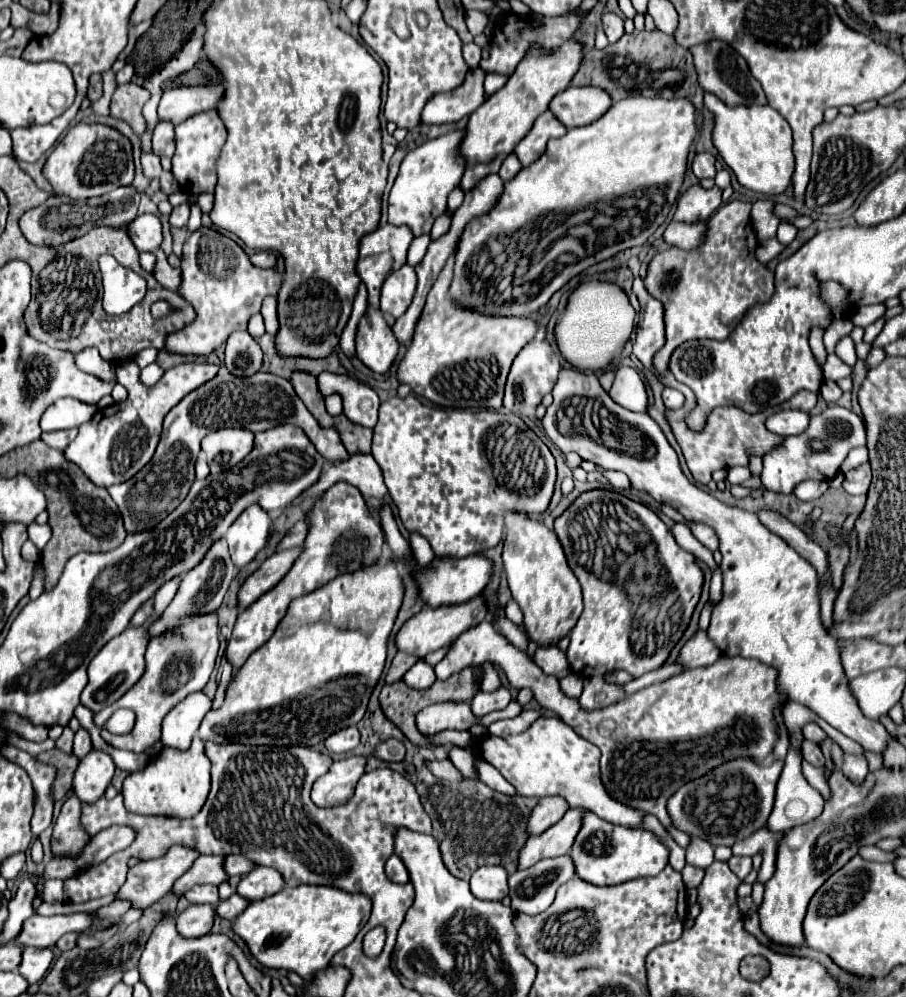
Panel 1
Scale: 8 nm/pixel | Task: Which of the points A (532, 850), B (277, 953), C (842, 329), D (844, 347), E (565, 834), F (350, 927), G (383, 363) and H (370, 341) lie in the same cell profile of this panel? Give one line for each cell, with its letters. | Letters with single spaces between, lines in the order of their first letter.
A E
B F
C
D
G H

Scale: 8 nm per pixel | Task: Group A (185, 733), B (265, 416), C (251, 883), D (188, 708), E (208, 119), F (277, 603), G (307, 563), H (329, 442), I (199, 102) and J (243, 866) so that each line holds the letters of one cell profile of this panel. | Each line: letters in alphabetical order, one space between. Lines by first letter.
A D
B H
C
E
F G
I
J

